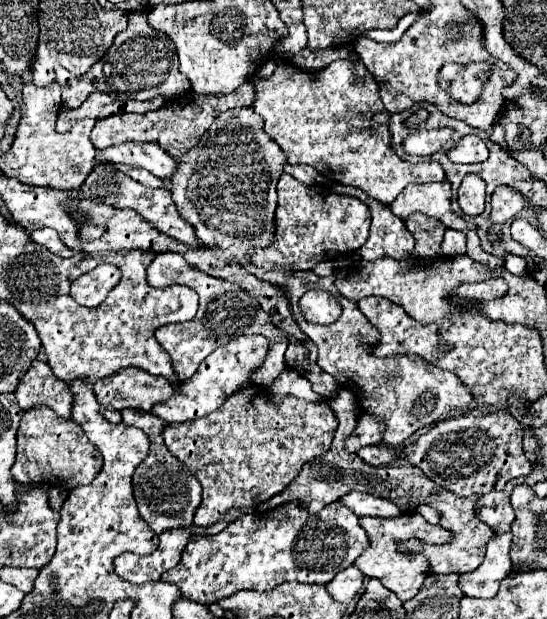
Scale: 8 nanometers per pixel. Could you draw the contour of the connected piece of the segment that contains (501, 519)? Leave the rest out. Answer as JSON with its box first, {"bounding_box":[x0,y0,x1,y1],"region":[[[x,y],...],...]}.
{"bounding_box":[477,483,515,533],"region":[[[507,483],[503,491],[489,491],[483,495],[481,505],[477,505],[479,517],[483,517],[483,523],[489,525],[495,533],[503,533],[511,529],[511,523],[515,519],[513,507],[509,503],[509,493],[515,483]]]}

